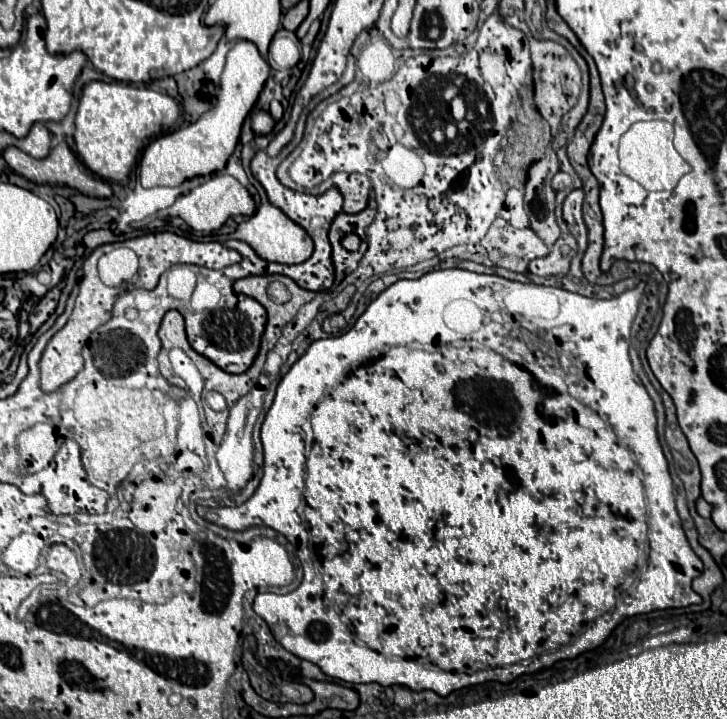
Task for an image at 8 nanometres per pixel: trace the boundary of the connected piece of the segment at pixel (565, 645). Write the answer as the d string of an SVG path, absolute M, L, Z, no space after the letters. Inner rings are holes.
M452 268L452 270L432 270L432 272L428 272L428 274L424 274L424 276L422 276L422 278L418 278L418 280L398 280L398 282L396 282L396 284L392 284L392 286L390 286L390 288L386 288L386 290L384 290L384 292L382 292L382 294L380 294L380 296L378 296L378 298L376 298L376 300L372 300L372 302L370 302L370 306L368 306L368 308L366 308L366 312L364 312L364 314L362 314L362 316L360 316L360 318L358 318L358 320L356 320L356 324L354 324L354 326L352 326L352 328L350 328L350 330L348 330L348 332L346 332L346 334L342 334L342 336L330 336L330 338L324 338L324 340L316 340L316 342L312 342L312 344L310 344L310 348L308 348L308 350L306 350L306 354L304 354L304 356L302 356L302 358L300 358L300 360L298 360L298 362L296 362L296 364L294 364L294 366L292 366L292 368L290 368L290 370L288 370L288 374L284 374L284 378L282 378L282 380L280 380L280 384L278 384L278 390L276 390L276 398L274 398L274 402L272 402L272 406L270 406L270 410L268 410L268 412L266 412L266 416L265 416L265 418L264 418L264 422L262 422L262 446L263 446L263 453L264 453L264 463L263 463L263 476L262 476L262 480L260 480L260 486L258 486L258 490L256 490L256 492L254 492L254 496L252 496L252 498L250 498L250 500L246 500L246 502L244 502L244 504L242 504L242 506L234 506L234 508L226 508L226 506L222 506L222 508L214 508L214 510L212 510L212 508L204 508L204 506L198 506L198 516L200 516L200 518L204 518L204 520L208 520L208 522L214 522L214 524L218 524L218 526L222 526L222 528L228 528L228 530L246 530L246 528L252 528L252 526L268 526L268 528L272 528L272 530L276 530L276 532L280 532L280 534L284 534L284 536L286 536L286 538L288 538L288 542L292 542L292 544L294 544L294 546L296 546L296 548L298 548L298 558L300 558L300 560L302 560L302 568L304 568L304 580L302 580L302 584L300 584L300 588L298 588L298 590L294 590L294 592L292 592L292 594L285 594L285 595L277 595L277 594L272 594L272 592L268 592L268 594L258 594L258 596L256 596L256 598L254 598L254 612L256 612L256 614L258 614L258 616L260 616L260 618L264 618L264 620L266 620L266 622L268 622L268 626L270 626L270 630L272 630L272 634L274 634L274 638L276 638L276 640L278 640L278 642L280 642L280 644L282 644L282 646L284 646L284 648L286 648L286 650L288 650L288 652L292 652L292 654L296 654L296 656L298 656L298 658L304 658L304 660L310 660L310 662L314 662L314 664L318 664L318 666L320 666L320 668L322 668L322 670L324 670L324 674L328 674L328 676L332 676L332 678L338 678L338 680L344 680L344 682L378 682L378 684L382 684L382 686L394 686L394 684L400 684L400 686L408 686L408 688L410 688L410 690L434 690L434 692L436 692L436 694L440 694L440 696L448 696L448 694L450 694L450 692L452 692L452 690L458 690L458 688L464 688L464 686L474 686L474 684L482 684L482 682L490 682L490 680L498 680L498 682L512 682L512 680L514 680L514 678L518 678L518 676L522 676L522 674L532 674L532 672L538 672L538 670L544 670L544 668L550 668L550 666L552 666L552 664L554 664L554 662L558 662L558 660L566 660L566 658L574 658L574 656L578 656L578 654L580 654L580 652L584 652L584 650L590 650L590 649L592 649L592 648L593 648L593 649L594 649L594 648L597 648L597 647L598 647L598 646L600 646L600 645L602 645L602 644L603 644L603 643L604 643L604 642L605 642L605 641L606 641L606 638L608 638L608 636L609 636L609 635L610 635L610 634L611 634L611 633L612 633L612 630L614 630L614 628L616 628L616 626L618 626L618 624L620 624L620 623L621 623L621 622L622 622L622 619L626 619L626 618L629 618L629 617L633 617L633 616L638 616L638 614L646 614L646 612L654 612L654 610L666 610L666 608L682 608L682 606L690 606L690 604L700 604L700 602L702 602L702 596L700 596L700 594L696 594L696 592L694 592L694 590L692 590L692 580L694 580L694 578L696 578L696 576L700 576L700 574L702 574L702 570L704 570L704 564L702 564L702 560L700 560L700 558L698 558L698 556L696 556L696 554L694 554L694 552L692 552L692 548L690 548L690 544L688 544L688 540L686 540L686 536L684 536L684 530L682 530L682 522L680 522L680 516L678 516L678 512L676 512L676 500L674 500L674 484L672 484L672 478L670 478L670 472L668 472L668 462L666 462L666 458L664 458L664 452L662 452L662 446L660 446L660 442L658 442L658 436L656 436L656 414L654 414L654 402L652 402L652 398L650 398L650 396L648 396L648 392L646 392L646 388L644 388L644 384L642 384L642 382L640 382L640 378L638 378L638 376L636 376L636 374L634 374L634 370L632 370L632 362L630 362L630 356L628 356L628 348L630 348L630 328L632 328L632 322L634 322L634 318L636 318L636 312L638 312L638 306L640 306L640 302L641 302L641 300L642 300L642 294L644 294L644 288L645 288L645 286L646 286L646 283L645 283L645 282L643 282L643 281L641 281L641 282L640 282L640 283L639 283L639 284L638 284L638 285L637 285L637 286L636 286L636 288L634 288L634 290L626 290L626 292L624 292L624 294L620 294L620 296L616 296L616 298L610 298L610 300L596 300L596 298L586 298L586 296L580 296L580 294L574 294L574 292L568 292L568 290L562 290L562 288L550 288L550 286L538 286L538 284L520 284L520 282L510 282L510 280L506 280L506 278L500 278L500 276L496 276L496 274L490 274L490 276L488 276L488 274L476 274L476 272L468 272L468 270L460 270L460 268ZM512 298L520 298L520 310L512 310L512 306L508 306L508 314L510 314L510 316L512 316L512 320L514 320L514 322L520 322L520 318L544 318L544 326L572 326L572 352L560 352L560 350L556 350L556 342L554 342L554 348L552 348L552 344L550 344L550 343L549 343L549 342L546 342L546 340L545 340L545 341L544 341L544 340L541 340L541 338L539 338L539 349L538 349L538 351L531 351L531 352L530 352L530 350L529 350L529 348L526 348L526 347L525 347L525 345L524 345L524 343L521 343L521 342L516 342L516 346L514 346L514 348L500 348L500 346L498 346L498 350L488 350L488 346L496 346L496 342L500 342L500 338L504 338L504 332L502 332L502 330L500 330L500 332L496 332L496 328L494 328L494 330L492 330L492 328L490 328L490 332L486 332L486 326L488 326L488 324L492 324L492 322L486 322L486 318L488 318L488 316L490 316L490 318L492 318L492 316L500 316L500 306L504 306L504 302L512 302ZM302 418L310 418L310 422L312 422L312 428L314 428L314 446L312 446L312 450L310 450L310 454L308 454L308 462L306 462L306 474L308 474L308 480L306 480L306 484L308 484L308 486L306 486L306 492L304 492L304 458L306 458L306 444L304 444L304 434L302 434ZM628 426L636 426L636 428L640 428L640 432L644 432L644 434L630 434L630 432L626 432L626 428L628 428ZM300 494L304 494L304 496L306 496L306 504L308 504L308 508L306 508L306 518L308 518L308 524L310 524L310 534L312 534L312 542L314 542L314 550L316 550L316 554L318 554L318 560L320 560L320 566L318 566L318 572L320 572L320 574L322 574L322 580L324 580L324 582L326 582L326 584L328 584L328 586L326 586L326 588L324 588L324 582L320 582L320 574L316 574L316 566L314 566L314 558L313 558L313 557L314 557L314 550L313 550L313 549L312 549L312 546L311 546L311 543L310 543L310 534L309 534L309 532L308 532L308 530L306 530L306 526L304 526L304 522L302 522L302 518L300 518L300 514L298 514L298 512L296 512L296 506L300 506Z

